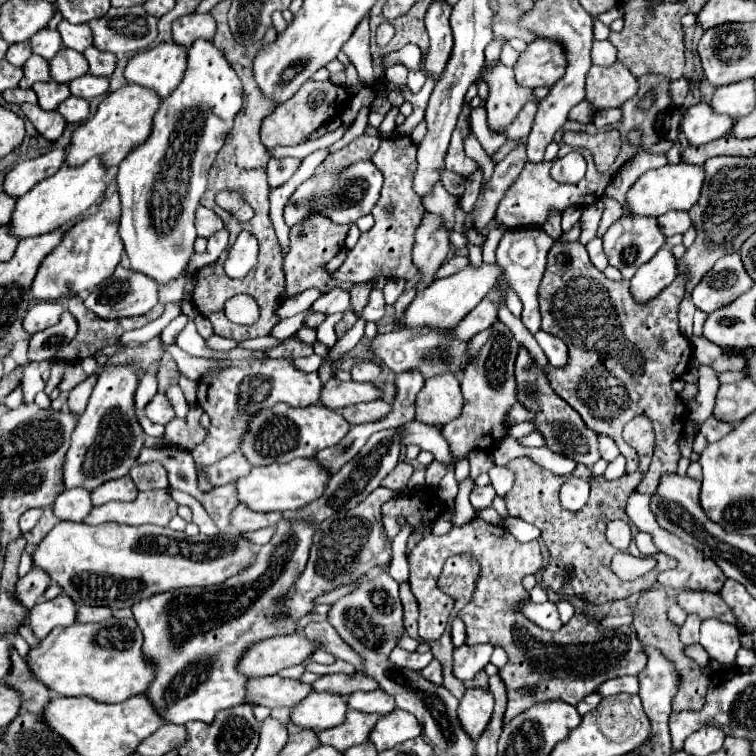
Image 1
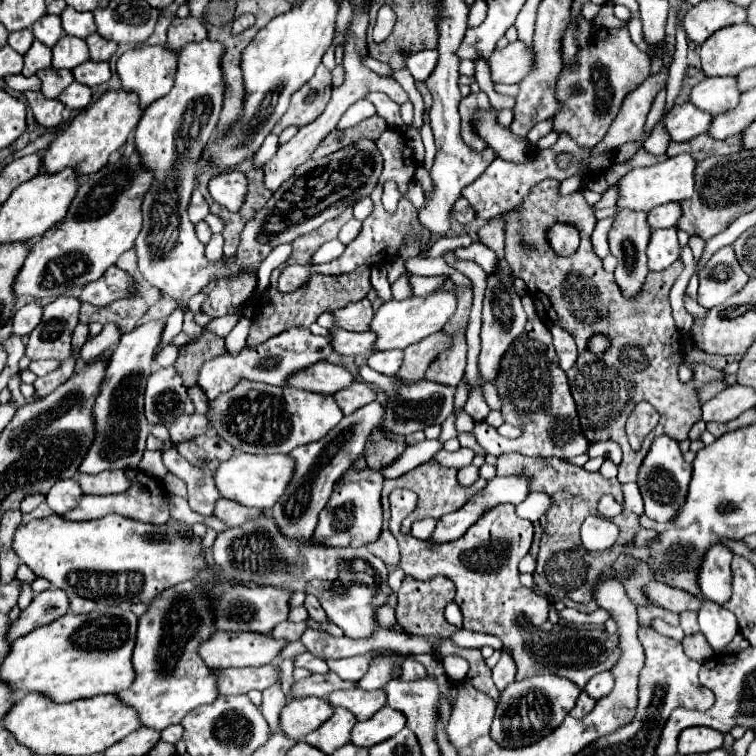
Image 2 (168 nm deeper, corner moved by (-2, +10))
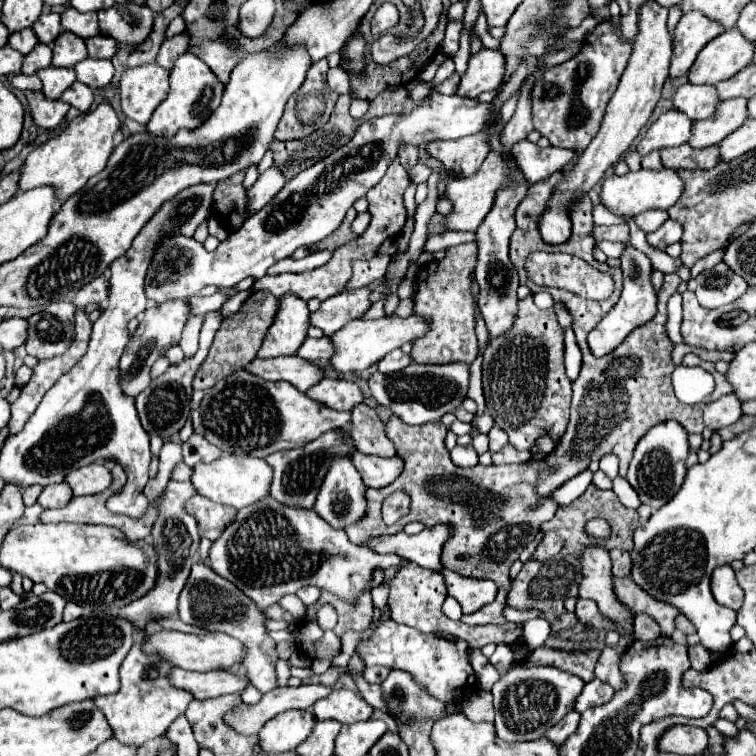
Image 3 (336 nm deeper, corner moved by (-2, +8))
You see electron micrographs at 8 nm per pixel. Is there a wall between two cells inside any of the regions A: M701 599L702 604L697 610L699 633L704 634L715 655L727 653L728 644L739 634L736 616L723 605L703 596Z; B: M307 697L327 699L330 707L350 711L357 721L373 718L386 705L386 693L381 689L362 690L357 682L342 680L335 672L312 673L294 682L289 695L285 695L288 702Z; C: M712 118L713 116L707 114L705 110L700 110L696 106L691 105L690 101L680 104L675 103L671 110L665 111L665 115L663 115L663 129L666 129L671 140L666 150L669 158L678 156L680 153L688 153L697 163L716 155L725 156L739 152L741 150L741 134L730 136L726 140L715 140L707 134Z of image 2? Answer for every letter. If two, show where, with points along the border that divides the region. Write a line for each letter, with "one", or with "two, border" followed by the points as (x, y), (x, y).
A: one
B: two, border (356, 687), (334, 690), (327, 698)
C: two, border (706, 133), (696, 135), (686, 141), (671, 141)

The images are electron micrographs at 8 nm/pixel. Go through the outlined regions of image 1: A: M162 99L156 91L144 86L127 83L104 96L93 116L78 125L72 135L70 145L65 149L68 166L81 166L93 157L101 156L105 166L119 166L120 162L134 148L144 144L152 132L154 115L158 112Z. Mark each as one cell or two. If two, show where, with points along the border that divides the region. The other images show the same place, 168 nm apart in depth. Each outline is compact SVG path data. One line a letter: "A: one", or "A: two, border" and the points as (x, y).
A: one

